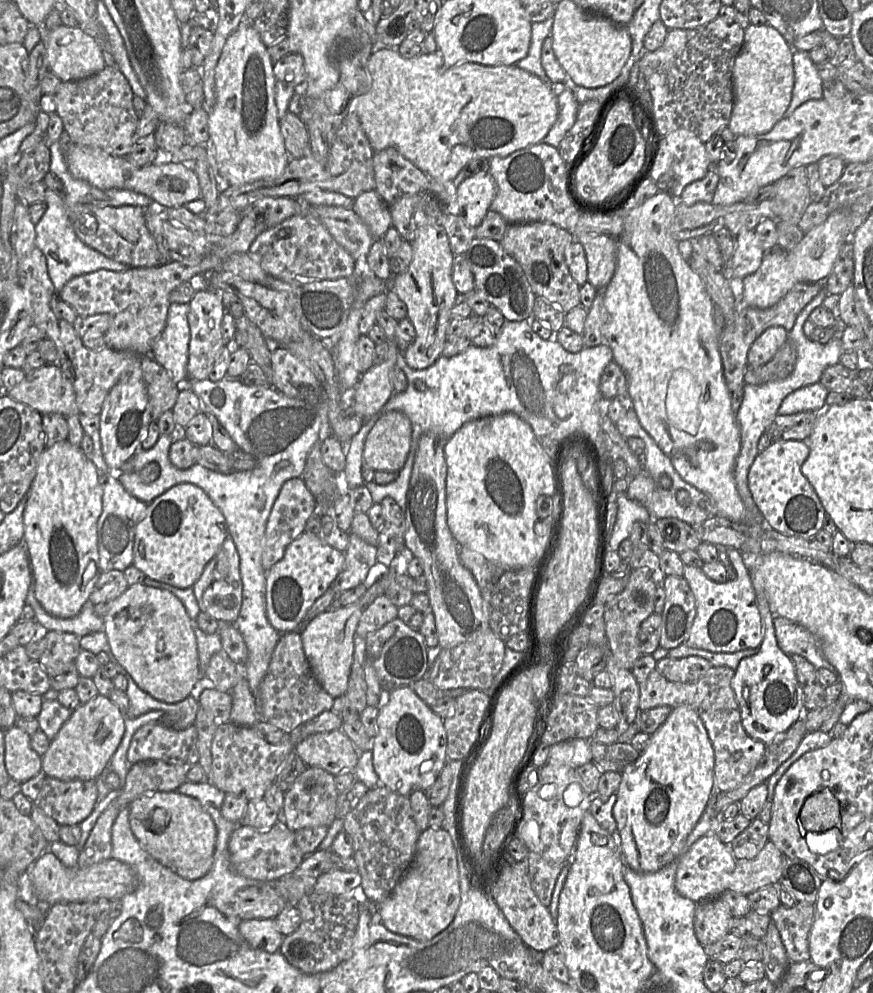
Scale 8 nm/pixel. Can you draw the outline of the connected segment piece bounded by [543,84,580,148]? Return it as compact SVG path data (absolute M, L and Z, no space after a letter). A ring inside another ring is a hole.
M565 84L558 89L556 87L556 94L558 117L543 142L558 148L561 140L574 125L580 104L576 101L572 91Z

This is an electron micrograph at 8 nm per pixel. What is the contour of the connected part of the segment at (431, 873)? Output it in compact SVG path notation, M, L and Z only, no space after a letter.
M427 827L420 833L413 862L389 896L378 904L380 922L389 931L415 940L430 940L453 921L461 901L457 851L450 834Z

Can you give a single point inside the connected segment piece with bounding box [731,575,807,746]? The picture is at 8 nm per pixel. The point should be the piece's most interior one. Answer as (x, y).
(765, 685)

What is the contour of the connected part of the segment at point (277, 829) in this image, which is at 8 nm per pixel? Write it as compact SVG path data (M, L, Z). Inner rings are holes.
M282 819L268 829L238 825L229 838L228 852L231 867L237 874L264 882L293 873L306 857L295 843L295 831L290 830Z

